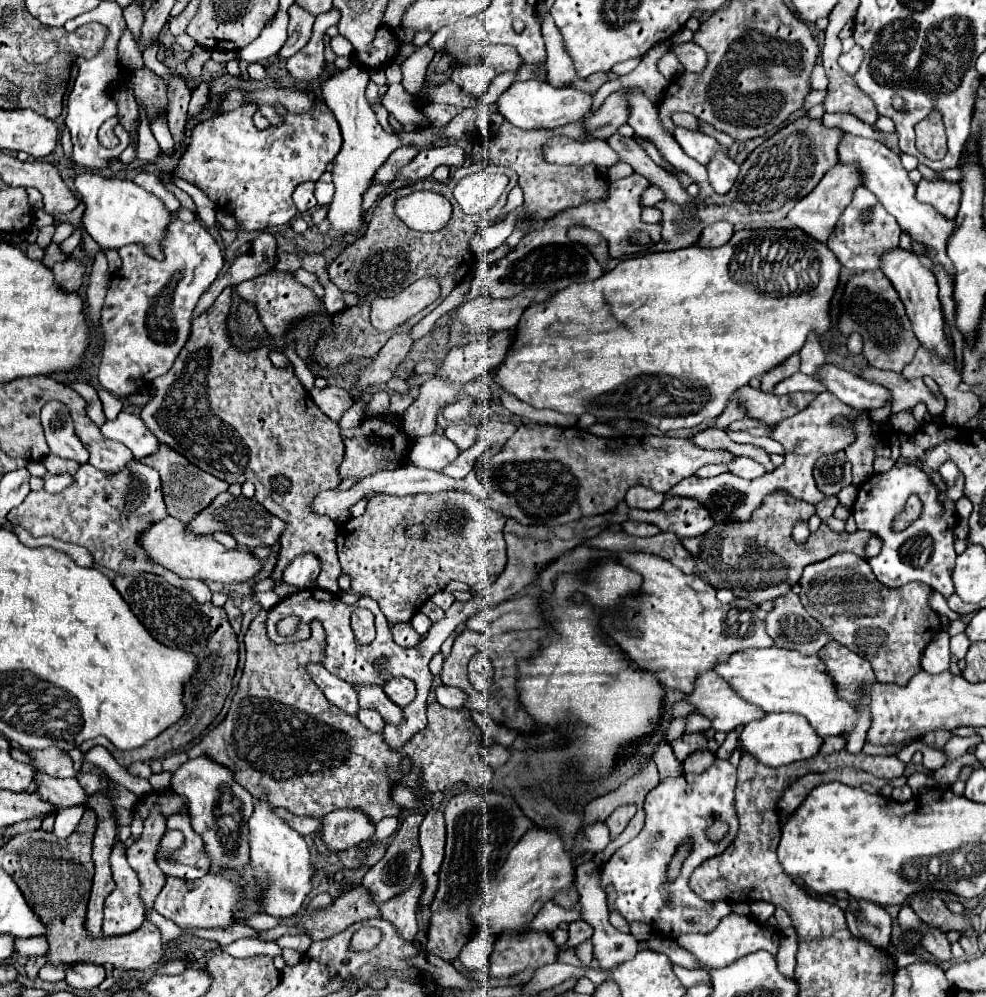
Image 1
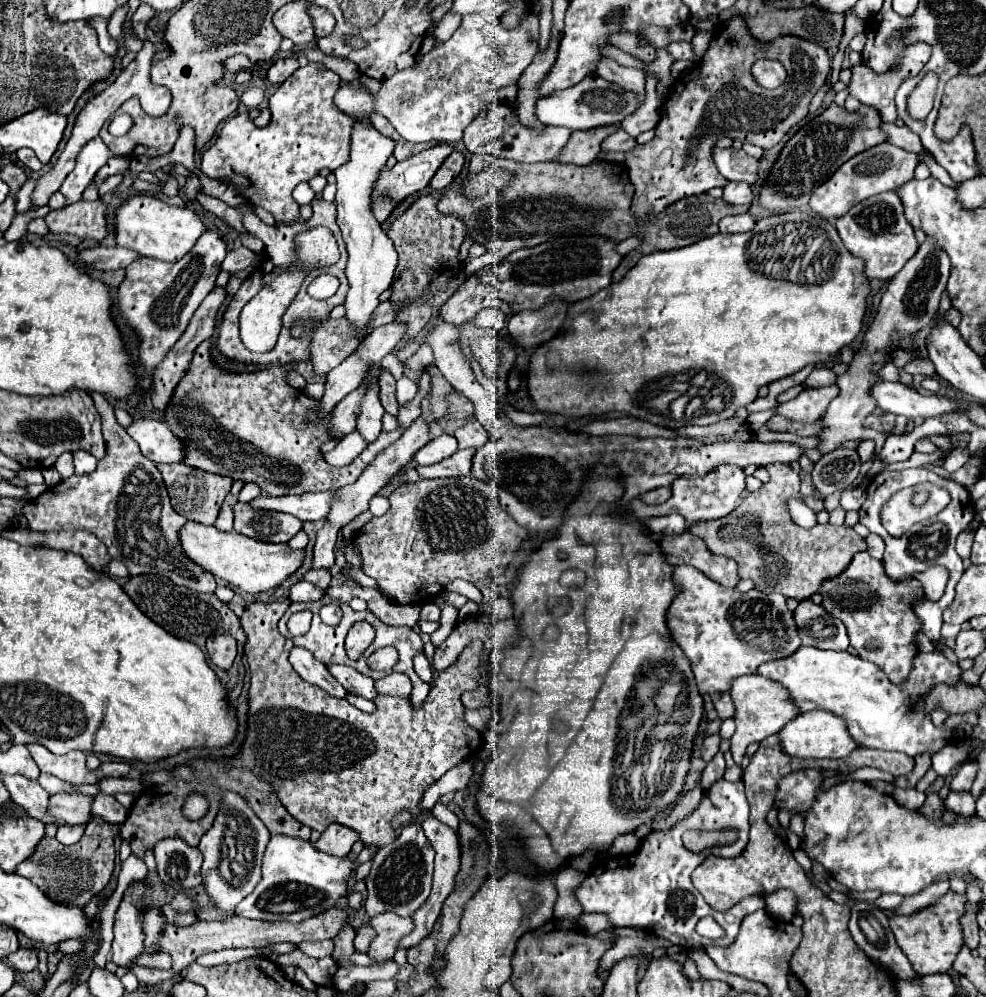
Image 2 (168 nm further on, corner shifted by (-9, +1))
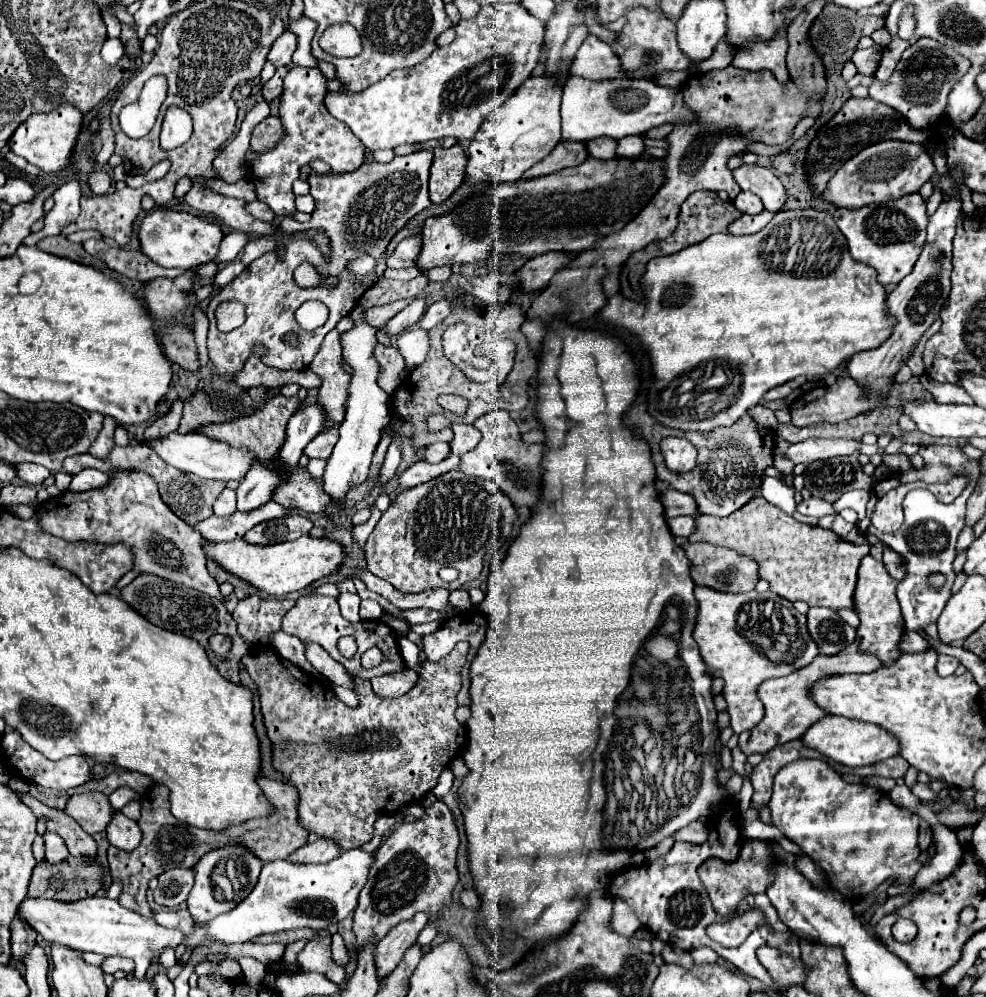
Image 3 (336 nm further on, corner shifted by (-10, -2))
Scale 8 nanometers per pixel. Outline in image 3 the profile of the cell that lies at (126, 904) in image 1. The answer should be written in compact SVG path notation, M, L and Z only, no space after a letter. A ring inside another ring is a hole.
M106 957L104 963L102 963L102 971L110 973L110 975L114 975L116 971L130 973L132 969L134 969L134 963L128 961L128 959L124 959L124 957Z

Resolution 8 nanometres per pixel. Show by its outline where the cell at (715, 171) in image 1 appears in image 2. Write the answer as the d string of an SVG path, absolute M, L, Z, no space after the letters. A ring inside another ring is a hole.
M727 182L723 188L723 200L729 204L751 204L753 192L747 182Z

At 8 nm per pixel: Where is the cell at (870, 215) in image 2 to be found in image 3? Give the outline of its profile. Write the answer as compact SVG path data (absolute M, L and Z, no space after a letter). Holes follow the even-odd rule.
M912 193L888 203L872 203L862 209L836 209L834 221L848 239L850 253L856 261L868 263L878 271L882 285L898 285L920 257L920 249L926 241L926 201L920 193Z

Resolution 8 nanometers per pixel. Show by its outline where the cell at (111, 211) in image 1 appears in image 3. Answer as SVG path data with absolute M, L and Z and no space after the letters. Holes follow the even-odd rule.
M154 209L150 215L144 217L142 225L140 225L140 245L142 251L158 265L162 267L198 267L204 263L214 261L220 241L222 241L224 233L220 229L220 225L208 223L200 217L194 217L190 213L184 211L162 211L162 209Z

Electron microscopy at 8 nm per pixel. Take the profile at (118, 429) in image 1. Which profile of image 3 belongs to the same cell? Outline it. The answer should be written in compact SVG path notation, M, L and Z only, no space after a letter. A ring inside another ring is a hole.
M170 433L166 439L160 441L150 441L148 447L152 447L166 463L174 465L180 471L188 471L194 473L202 479L220 479L220 481L242 481L248 473L248 469L256 463L256 457L252 451L246 449L236 449L230 447L224 441L216 441L212 437L206 437L202 433L188 433L188 435L178 435L178 433Z

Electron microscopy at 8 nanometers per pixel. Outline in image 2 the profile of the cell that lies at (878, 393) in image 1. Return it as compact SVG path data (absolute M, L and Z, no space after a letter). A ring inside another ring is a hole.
M877 382L875 386L871 386L871 398L875 398L877 408L891 412L891 414L899 414L905 418L931 418L937 414L945 414L945 412L959 412L961 408L941 396L921 396L917 390L911 390L909 386L901 384L901 382Z

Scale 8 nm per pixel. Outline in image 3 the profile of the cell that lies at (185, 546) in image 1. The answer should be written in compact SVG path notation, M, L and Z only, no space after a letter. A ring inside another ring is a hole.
M304 535L300 539L276 545L250 545L244 539L234 539L226 543L206 543L204 553L220 563L226 571L238 575L240 579L248 581L256 589L268 595L288 595L300 589L306 589L314 581L332 575L346 559L346 551L340 543L332 539L314 539Z

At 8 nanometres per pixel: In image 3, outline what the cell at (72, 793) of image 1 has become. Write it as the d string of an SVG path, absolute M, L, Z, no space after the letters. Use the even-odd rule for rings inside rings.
M120 811L114 813L112 823L106 829L106 837L108 837L110 845L114 845L116 849L126 851L126 853L136 849L140 845L140 841L142 841L142 833L140 833L138 823L128 819Z

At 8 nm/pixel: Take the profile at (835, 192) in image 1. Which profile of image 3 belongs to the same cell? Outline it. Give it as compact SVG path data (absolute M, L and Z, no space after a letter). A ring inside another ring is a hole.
M878 141L876 145L868 145L856 153L856 157L848 159L836 175L828 181L824 189L826 201L836 207L860 209L868 203L884 203L890 199L898 199L910 193L916 193L926 181L932 179L934 163L928 151L920 143L908 141Z

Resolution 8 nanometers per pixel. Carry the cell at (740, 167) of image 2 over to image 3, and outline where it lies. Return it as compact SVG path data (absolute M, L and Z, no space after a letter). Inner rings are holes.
M754 163L754 165L742 165L740 169L736 169L732 173L734 173L736 183L742 187L742 191L756 193L768 211L776 213L788 201L786 189L784 189L782 181L774 175L772 169L760 167Z

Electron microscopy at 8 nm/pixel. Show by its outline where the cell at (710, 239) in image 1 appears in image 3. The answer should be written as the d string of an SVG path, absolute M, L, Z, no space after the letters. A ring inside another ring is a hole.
M762 211L762 213L758 213L758 215L740 215L730 227L728 227L728 231L732 233L732 235L752 235L752 233L758 233L758 231L762 231L766 225L768 225L768 221L772 219L772 213L770 211Z

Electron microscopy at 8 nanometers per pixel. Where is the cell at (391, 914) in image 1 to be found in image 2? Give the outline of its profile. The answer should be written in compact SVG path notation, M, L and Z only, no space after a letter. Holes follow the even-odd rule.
M385 912L385 914L373 916L369 922L377 930L377 938L371 942L367 954L375 958L377 962L393 958L399 946L399 938L411 932L411 918L403 918L403 916Z

